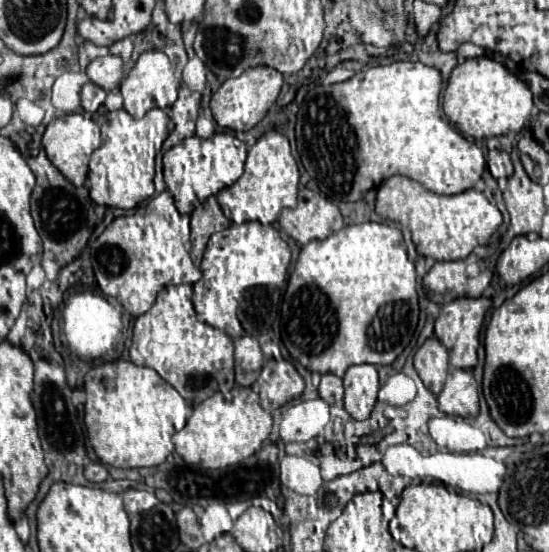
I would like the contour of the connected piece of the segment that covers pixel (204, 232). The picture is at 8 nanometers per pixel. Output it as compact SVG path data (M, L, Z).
M209 197L203 203L199 203L199 207L195 207L195 211L191 213L191 259L195 265L201 263L209 237L217 231L227 229L229 225L231 221L223 215L215 197Z

